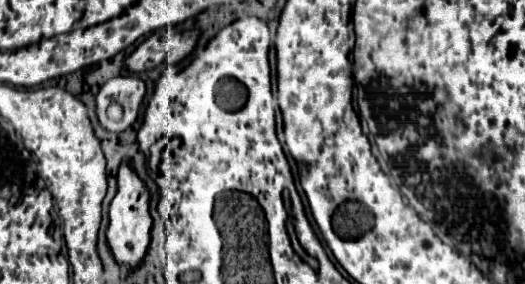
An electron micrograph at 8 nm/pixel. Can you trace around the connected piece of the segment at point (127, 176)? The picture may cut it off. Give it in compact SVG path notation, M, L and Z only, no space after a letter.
M124 160L118 168L118 192L110 204L110 226L108 226L108 244L114 254L114 258L128 268L134 268L140 264L140 260L146 254L148 242L150 242L150 226L152 218L148 214L150 204L150 192L146 184L140 180L140 176L134 172L128 160Z

